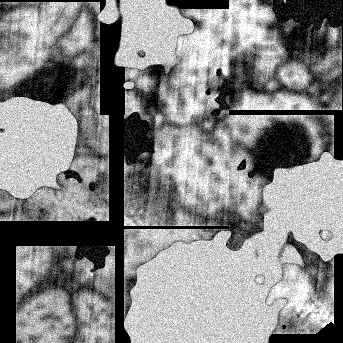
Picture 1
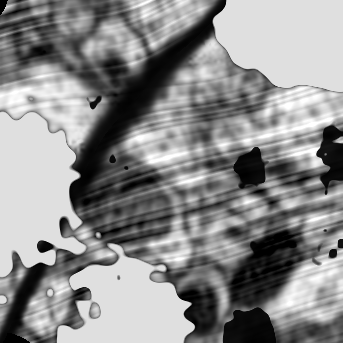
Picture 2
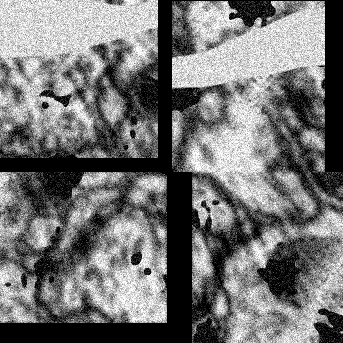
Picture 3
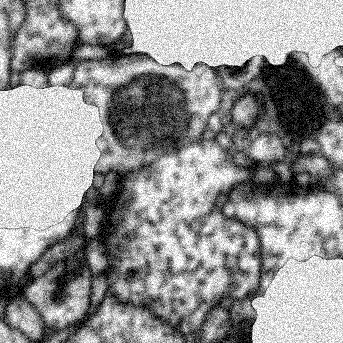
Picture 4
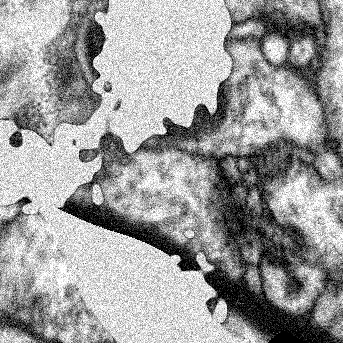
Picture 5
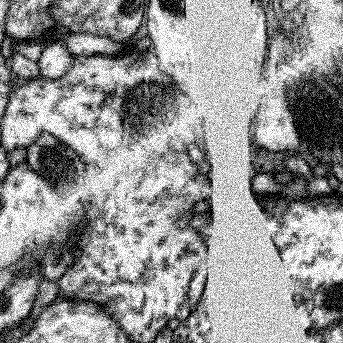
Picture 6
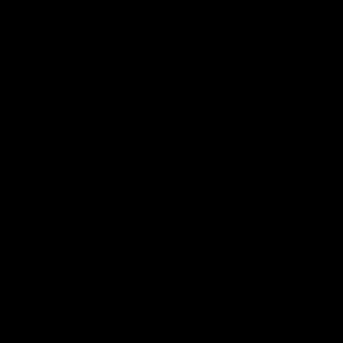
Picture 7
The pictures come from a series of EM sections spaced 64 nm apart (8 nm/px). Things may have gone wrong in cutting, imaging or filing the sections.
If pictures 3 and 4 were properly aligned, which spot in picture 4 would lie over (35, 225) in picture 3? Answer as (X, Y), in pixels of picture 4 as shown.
(264, 137)

